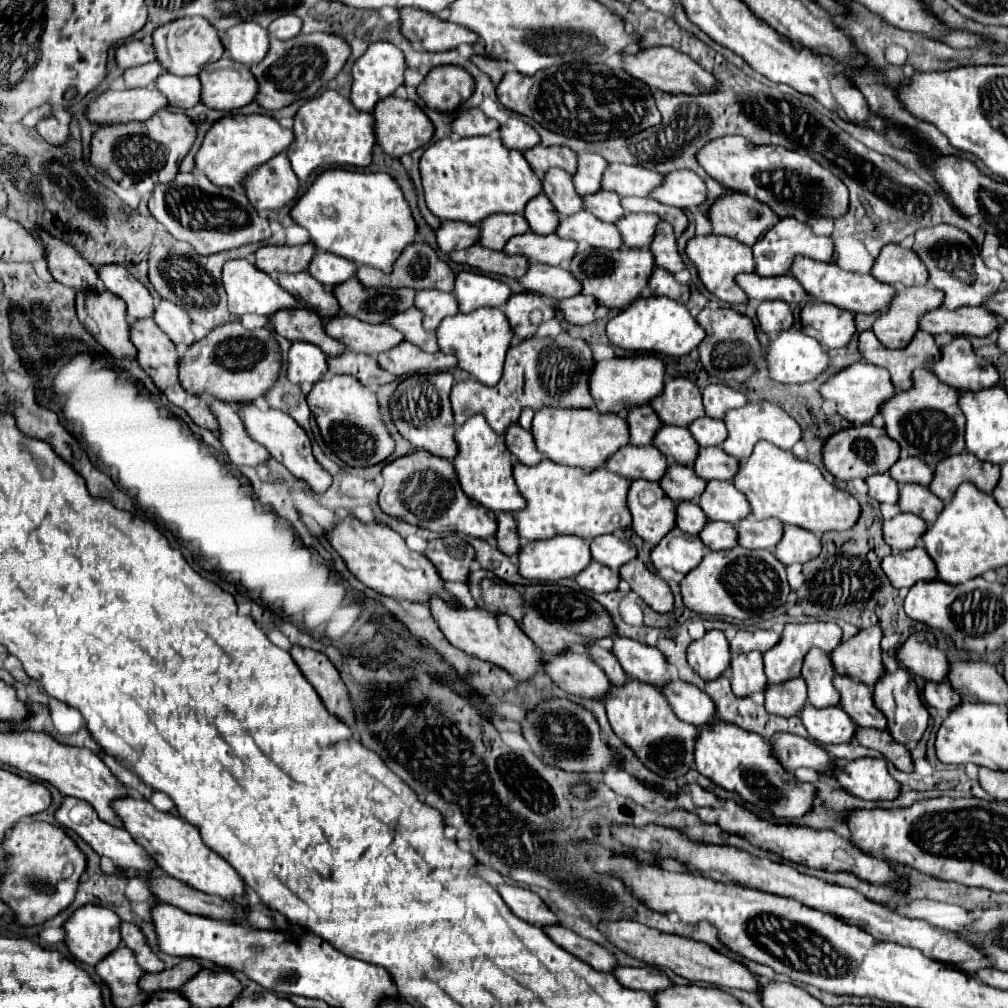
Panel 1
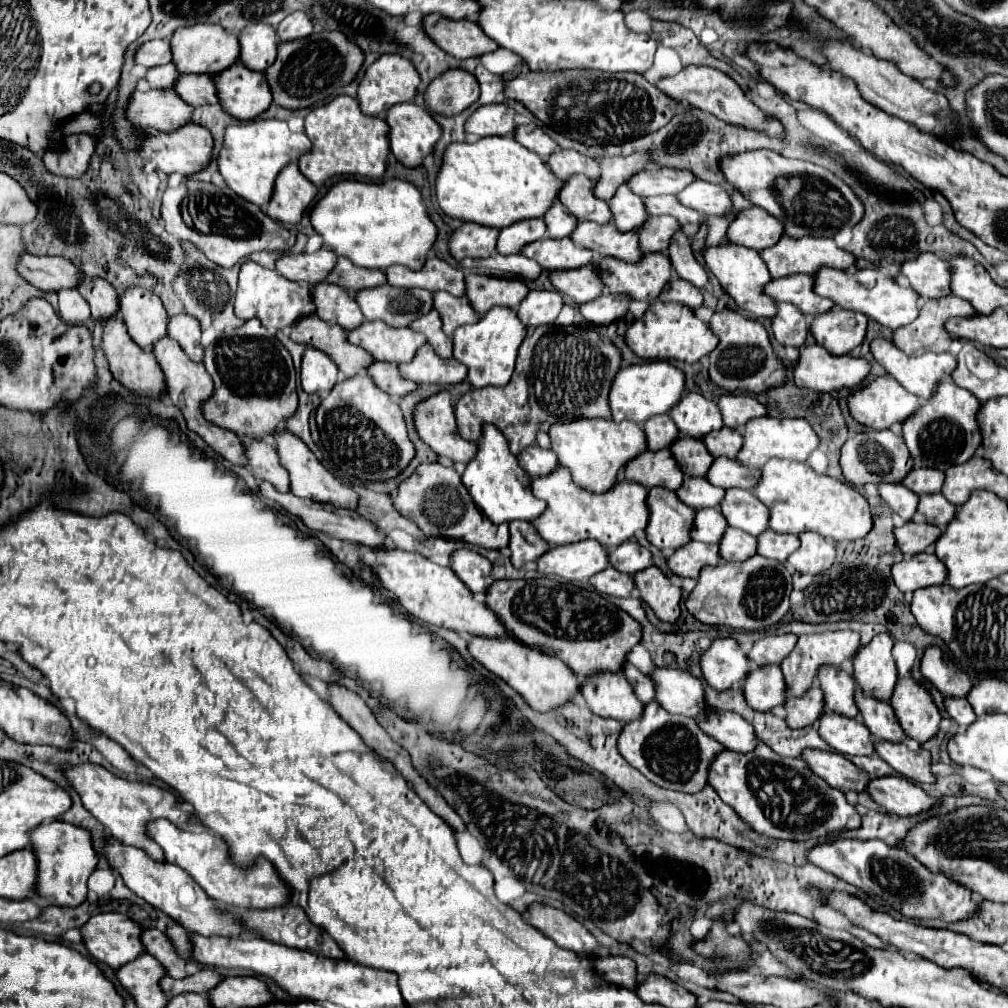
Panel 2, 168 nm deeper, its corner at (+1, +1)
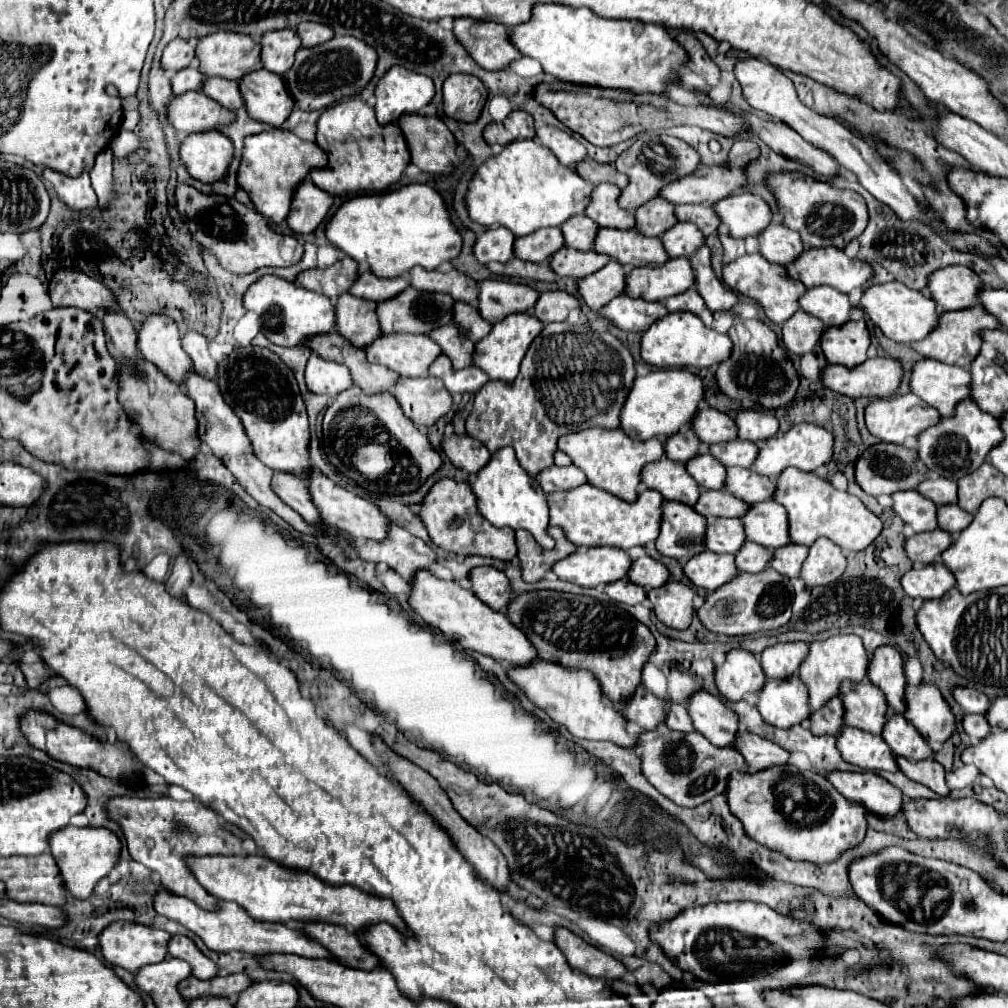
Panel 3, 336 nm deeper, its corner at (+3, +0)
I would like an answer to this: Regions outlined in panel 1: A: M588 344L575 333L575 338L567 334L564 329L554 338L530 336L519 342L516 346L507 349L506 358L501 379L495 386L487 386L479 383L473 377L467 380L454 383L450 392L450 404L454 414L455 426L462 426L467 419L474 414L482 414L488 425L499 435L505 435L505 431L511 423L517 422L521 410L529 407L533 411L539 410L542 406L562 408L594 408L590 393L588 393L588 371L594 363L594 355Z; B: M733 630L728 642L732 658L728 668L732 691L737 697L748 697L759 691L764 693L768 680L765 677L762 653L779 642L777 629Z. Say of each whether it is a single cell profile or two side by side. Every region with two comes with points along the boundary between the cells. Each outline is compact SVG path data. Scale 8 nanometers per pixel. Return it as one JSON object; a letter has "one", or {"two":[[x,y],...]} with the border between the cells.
{"A":"one","B":{"two":[[761,653],[753,649],[732,655]]}}

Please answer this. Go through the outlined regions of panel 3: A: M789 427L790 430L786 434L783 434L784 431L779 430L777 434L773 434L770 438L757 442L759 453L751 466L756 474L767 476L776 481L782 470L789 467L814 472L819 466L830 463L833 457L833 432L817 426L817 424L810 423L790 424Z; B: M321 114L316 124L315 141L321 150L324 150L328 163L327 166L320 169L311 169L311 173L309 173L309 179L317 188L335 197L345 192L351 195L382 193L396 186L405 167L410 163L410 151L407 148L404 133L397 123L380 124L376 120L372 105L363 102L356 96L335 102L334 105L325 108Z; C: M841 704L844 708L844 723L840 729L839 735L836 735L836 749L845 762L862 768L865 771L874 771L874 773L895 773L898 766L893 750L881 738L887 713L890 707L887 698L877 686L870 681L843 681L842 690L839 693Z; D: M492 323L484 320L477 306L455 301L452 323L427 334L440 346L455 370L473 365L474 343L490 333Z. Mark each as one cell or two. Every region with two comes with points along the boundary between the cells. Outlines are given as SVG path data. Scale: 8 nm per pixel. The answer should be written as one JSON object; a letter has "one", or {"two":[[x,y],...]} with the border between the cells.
{"A":"one","B":"one","C":{"two":[[843,725],[846,724],[880,735]]},"D":{"two":[[451,324],[455,325],[475,342]]}}

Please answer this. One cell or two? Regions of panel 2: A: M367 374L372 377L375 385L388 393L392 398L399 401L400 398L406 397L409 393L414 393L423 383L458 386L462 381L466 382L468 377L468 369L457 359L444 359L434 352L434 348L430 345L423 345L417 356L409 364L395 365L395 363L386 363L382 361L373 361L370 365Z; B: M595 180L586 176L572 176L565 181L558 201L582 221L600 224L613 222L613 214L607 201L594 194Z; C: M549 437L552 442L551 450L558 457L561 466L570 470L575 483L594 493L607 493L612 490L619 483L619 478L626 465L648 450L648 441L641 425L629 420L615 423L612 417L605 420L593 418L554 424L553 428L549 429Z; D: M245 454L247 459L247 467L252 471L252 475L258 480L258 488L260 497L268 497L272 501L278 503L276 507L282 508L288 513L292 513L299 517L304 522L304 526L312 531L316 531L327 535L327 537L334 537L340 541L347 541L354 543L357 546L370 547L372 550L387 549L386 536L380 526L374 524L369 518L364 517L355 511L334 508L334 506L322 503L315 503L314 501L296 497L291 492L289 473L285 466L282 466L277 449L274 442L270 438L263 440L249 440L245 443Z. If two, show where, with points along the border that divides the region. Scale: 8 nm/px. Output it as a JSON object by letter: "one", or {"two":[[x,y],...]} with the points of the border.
{"A":{"two":[[399,366],[400,373],[405,378],[420,384]]},"B":"one","C":"one","D":{"two":[[258,480],[267,480],[279,492],[290,492]]}}

